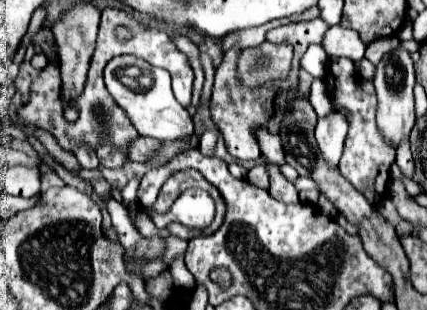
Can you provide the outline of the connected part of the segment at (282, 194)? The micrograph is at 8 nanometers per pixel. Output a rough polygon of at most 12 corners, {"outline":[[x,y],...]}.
{"outline":[[266,165],[268,193],[282,201],[298,201],[296,187],[280,173],[278,165]]}

